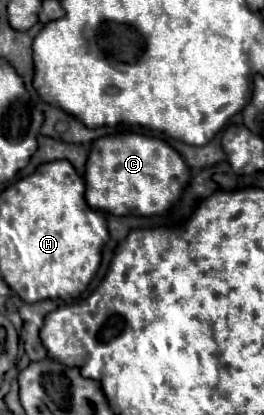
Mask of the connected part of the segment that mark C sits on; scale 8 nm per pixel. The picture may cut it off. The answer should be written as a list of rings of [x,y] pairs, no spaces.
[[[120,132],[112,136],[102,136],[92,144],[84,180],[86,180],[86,200],[94,210],[114,216],[154,216],[168,212],[170,206],[180,198],[184,186],[190,182],[190,172],[182,156],[164,140],[136,132]]]

